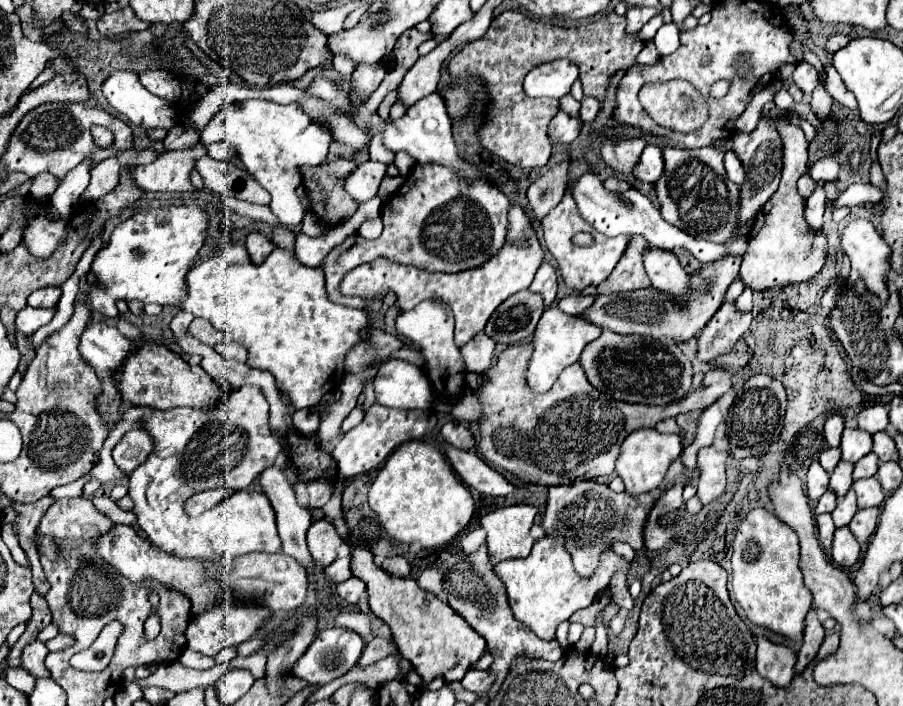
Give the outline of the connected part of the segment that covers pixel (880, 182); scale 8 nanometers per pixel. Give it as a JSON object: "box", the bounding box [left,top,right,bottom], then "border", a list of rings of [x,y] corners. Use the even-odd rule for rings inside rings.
{"box":[870,160,886,192],"border":[[[874,160],[874,162],[872,162],[872,168],[870,168],[870,184],[880,186],[880,188],[886,192],[886,178],[884,178],[884,174],[882,174],[882,170],[880,170],[878,160]]]}

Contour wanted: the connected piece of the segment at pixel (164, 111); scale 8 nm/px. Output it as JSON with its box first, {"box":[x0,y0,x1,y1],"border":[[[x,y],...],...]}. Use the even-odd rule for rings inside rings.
{"box":[102,70,176,130],"border":[[[116,70],[112,72],[106,82],[102,84],[102,94],[108,100],[108,104],[118,110],[130,124],[134,126],[142,126],[142,128],[164,128],[170,130],[176,124],[176,110],[174,104],[170,104],[168,100],[160,100],[158,96],[150,94],[146,88],[142,88],[138,74],[132,70]]]}

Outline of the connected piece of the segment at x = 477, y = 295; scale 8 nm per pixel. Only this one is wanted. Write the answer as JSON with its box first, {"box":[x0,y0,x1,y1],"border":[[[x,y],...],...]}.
{"box":[340,204,544,346],"border":[[[510,204],[508,236],[506,236],[504,248],[500,248],[500,252],[496,256],[492,256],[492,260],[488,260],[488,264],[482,264],[480,268],[456,272],[456,274],[442,274],[442,272],[426,272],[426,270],[416,268],[416,266],[394,264],[394,262],[388,262],[386,258],[378,258],[370,264],[364,264],[364,266],[350,270],[344,276],[340,290],[344,294],[362,296],[368,300],[376,300],[376,296],[386,296],[388,292],[394,292],[398,298],[396,306],[402,312],[414,308],[416,304],[420,304],[426,298],[440,298],[454,312],[456,344],[464,346],[472,336],[476,336],[478,332],[484,330],[492,312],[508,296],[512,296],[518,290],[526,290],[532,284],[534,274],[540,268],[542,260],[544,260],[544,250],[536,238],[536,232],[530,224],[526,210],[518,204]]]}

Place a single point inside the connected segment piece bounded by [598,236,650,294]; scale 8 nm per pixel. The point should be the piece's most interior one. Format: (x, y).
(629, 274)

